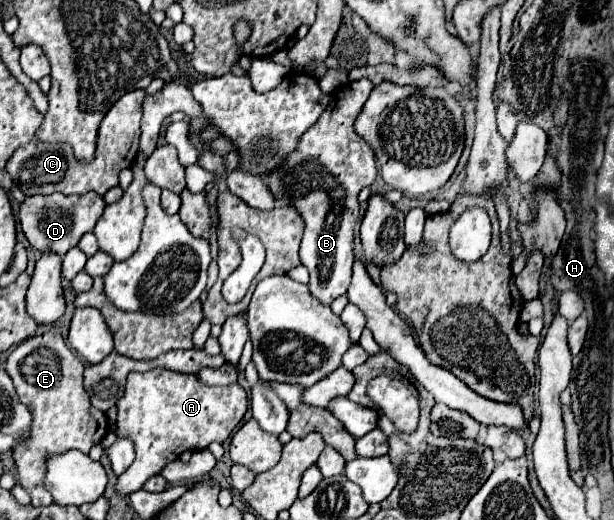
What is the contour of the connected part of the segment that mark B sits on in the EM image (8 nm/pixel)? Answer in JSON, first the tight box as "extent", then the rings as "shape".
{"extent":[262,78,376,306],"shape":[[[360,78],[336,90],[326,112],[302,136],[298,150],[294,150],[278,170],[262,178],[278,200],[298,210],[306,224],[300,244],[300,262],[310,272],[310,294],[324,306],[330,306],[348,290],[354,262],[352,234],[358,222],[356,196],[376,178],[374,152],[354,130],[354,120],[362,112],[372,88],[374,84],[368,78]]]}

